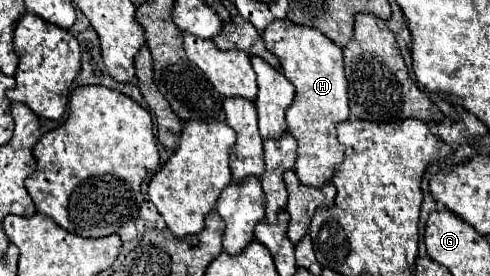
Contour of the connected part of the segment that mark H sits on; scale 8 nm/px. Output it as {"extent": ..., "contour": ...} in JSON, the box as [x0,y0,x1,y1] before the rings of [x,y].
{"extent":[262,20,350,188],"contour":[[[286,20],[272,22],[262,36],[266,48],[280,58],[282,74],[296,88],[294,102],[286,110],[288,132],[298,142],[298,160],[294,172],[302,184],[320,188],[322,184],[332,182],[334,170],[338,168],[344,154],[344,146],[336,140],[336,124],[350,118],[342,48],[332,44],[330,38],[326,38],[320,30],[294,26]]]}

